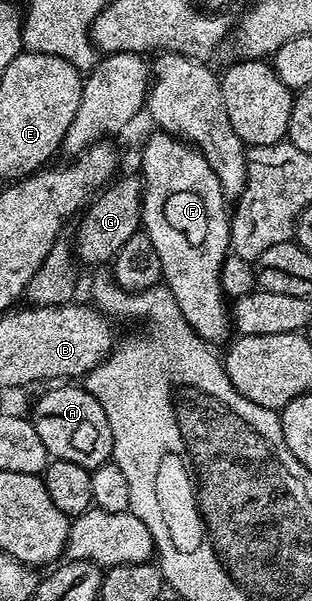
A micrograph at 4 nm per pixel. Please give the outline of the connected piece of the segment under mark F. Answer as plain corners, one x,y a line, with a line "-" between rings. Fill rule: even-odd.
167,131
155,134
145,141
138,168
144,184
142,231
158,253
163,286
172,294
182,317
199,339
216,345
230,332
230,307
220,284
220,270
232,245
230,207
214,169
195,145

